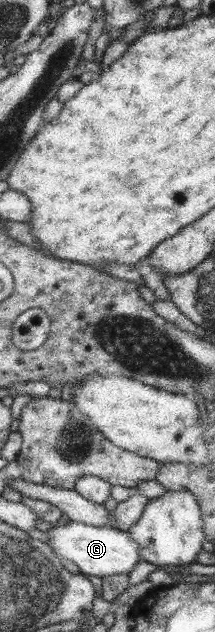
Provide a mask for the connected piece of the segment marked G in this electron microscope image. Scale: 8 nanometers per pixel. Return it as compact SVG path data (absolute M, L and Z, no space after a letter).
M70 522L61 525L54 523L46 531L48 546L55 550L56 556L76 564L80 574L88 576L110 576L110 574L126 574L140 562L139 545L130 538L127 532L112 526L92 526L81 522Z

